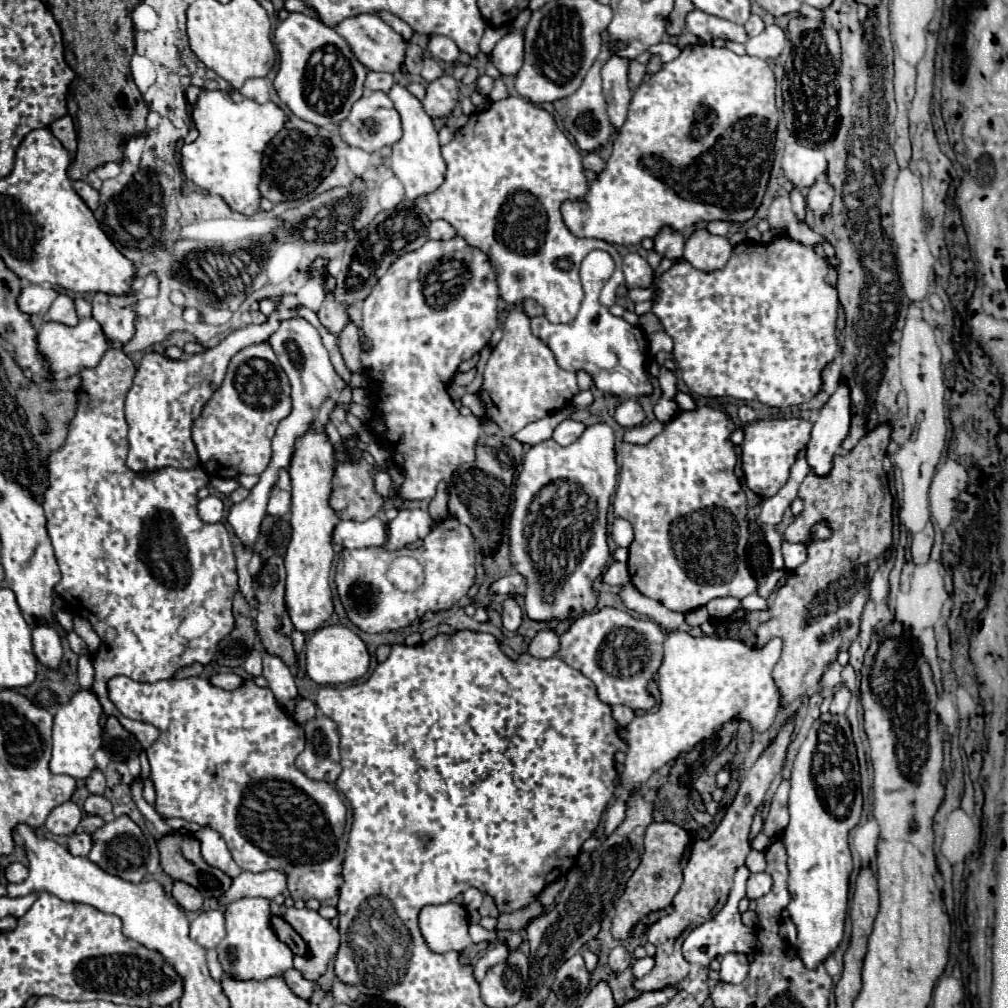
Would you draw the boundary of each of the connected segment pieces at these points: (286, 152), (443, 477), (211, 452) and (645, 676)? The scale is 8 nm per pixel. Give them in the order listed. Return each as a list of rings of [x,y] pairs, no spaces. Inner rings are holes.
[[[297,129],[279,131],[265,149],[263,159],[263,179],[259,191],[271,203],[283,203],[293,199],[303,199],[309,195],[335,167],[337,159],[331,149],[331,141],[323,137],[307,137]]]
[[[459,235],[453,237],[453,239],[447,239],[447,241],[427,241],[421,249],[411,251],[411,253],[403,255],[401,259],[397,259],[389,267],[389,271],[377,281],[377,285],[373,287],[369,297],[363,301],[363,333],[365,333],[365,339],[371,345],[371,349],[361,355],[361,361],[363,361],[363,367],[369,373],[369,377],[375,381],[375,385],[379,383],[379,391],[375,389],[373,395],[377,395],[377,409],[383,411],[381,413],[381,421],[387,425],[387,433],[381,437],[381,441],[393,453],[393,461],[401,467],[401,471],[405,475],[405,481],[403,481],[403,485],[399,489],[401,497],[405,501],[431,499],[435,495],[435,487],[437,487],[439,481],[449,481],[453,477],[453,471],[461,463],[475,459],[475,445],[477,445],[477,439],[481,437],[481,421],[477,417],[463,417],[463,415],[459,415],[457,407],[453,405],[453,401],[451,401],[451,397],[447,393],[447,383],[449,383],[449,377],[457,371],[457,367],[463,361],[471,359],[475,353],[479,353],[489,343],[491,333],[497,329],[497,303],[499,303],[499,287],[497,287],[495,269],[493,269],[489,257],[481,249],[467,245],[467,241],[463,237],[459,237]]]
[[[259,343],[253,347],[241,349],[229,363],[225,379],[221,387],[213,393],[213,397],[205,403],[201,415],[193,421],[191,439],[195,443],[201,467],[209,477],[225,477],[231,479],[235,475],[261,475],[265,471],[265,463],[269,463],[269,447],[273,439],[273,431],[277,423],[289,415],[289,381],[285,379],[285,371],[277,363],[277,357],[269,343]]]
[[[603,607],[573,619],[569,629],[559,637],[557,657],[589,677],[603,703],[627,705],[633,711],[651,711],[657,701],[647,691],[647,683],[663,661],[663,641],[665,631],[657,623],[635,619],[627,611],[615,607]]]

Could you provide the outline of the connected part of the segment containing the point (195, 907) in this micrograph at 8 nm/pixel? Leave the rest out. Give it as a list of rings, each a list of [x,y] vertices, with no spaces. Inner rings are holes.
[[[173,881],[173,889],[171,889],[171,897],[185,909],[185,911],[199,911],[201,903],[203,903],[203,895],[191,887],[189,883],[183,881]]]

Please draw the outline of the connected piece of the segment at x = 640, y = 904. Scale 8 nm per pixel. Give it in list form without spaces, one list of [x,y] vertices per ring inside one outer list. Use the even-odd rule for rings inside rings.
[[[663,821],[663,823],[651,823],[645,833],[645,853],[641,857],[639,867],[627,881],[625,893],[615,903],[615,917],[613,917],[613,937],[615,939],[627,939],[629,931],[637,921],[641,921],[647,913],[665,909],[673,895],[679,891],[683,883],[683,867],[691,855],[693,837],[683,827]]]

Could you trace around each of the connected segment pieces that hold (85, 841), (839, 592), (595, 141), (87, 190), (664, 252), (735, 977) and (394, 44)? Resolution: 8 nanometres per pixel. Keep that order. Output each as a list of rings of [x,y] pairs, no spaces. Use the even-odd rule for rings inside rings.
[[[73,833],[73,835],[69,837],[69,845],[67,845],[67,849],[69,849],[71,855],[87,857],[91,845],[93,845],[93,841],[91,841],[91,835],[89,835],[89,833]]]
[[[889,425],[877,427],[867,437],[863,437],[859,441],[859,445],[855,449],[851,449],[847,455],[837,455],[833,459],[833,471],[825,479],[809,473],[799,487],[799,497],[805,503],[805,507],[803,507],[803,513],[795,519],[795,523],[791,523],[785,529],[783,537],[789,543],[803,543],[807,547],[809,559],[801,567],[793,569],[789,573],[787,583],[775,591],[773,605],[769,607],[773,619],[763,623],[757,629],[757,647],[765,645],[771,637],[783,639],[783,653],[773,669],[773,679],[781,691],[785,705],[803,697],[805,691],[821,679],[827,665],[837,659],[837,653],[849,649],[849,645],[855,641],[855,637],[859,633],[861,611],[863,611],[867,595],[869,595],[867,585],[869,585],[873,573],[877,571],[877,567],[885,561],[885,557],[887,557],[885,553],[891,547],[893,497],[889,493],[887,475],[883,471],[883,459],[887,455],[885,449],[889,445],[889,439],[891,439]],[[815,523],[831,523],[831,531],[833,531],[831,537],[829,539],[813,539],[811,527]]]
[[[607,31],[601,33],[601,41],[603,41],[601,43],[601,53],[599,53],[597,61],[593,63],[593,67],[589,69],[587,77],[583,79],[583,85],[573,95],[569,95],[569,97],[553,103],[555,109],[557,109],[557,113],[563,117],[563,127],[573,135],[577,147],[581,151],[585,151],[585,153],[593,153],[599,147],[605,147],[611,141],[613,133],[615,133],[615,127],[611,125],[609,115],[607,115],[607,103],[605,103],[605,97],[603,97],[603,89],[601,89],[601,67],[611,57],[611,53],[625,49],[627,43],[611,39],[611,35]]]
[[[73,181],[73,189],[79,193],[79,197],[87,203],[87,207],[91,211],[97,209],[97,205],[99,205],[99,193],[89,183],[85,183],[85,181]]]
[[[663,227],[657,235],[655,235],[655,251],[661,257],[667,257],[671,261],[677,261],[683,257],[683,245],[685,245],[685,237],[681,231],[675,231],[671,227]]]
[[[729,953],[723,957],[721,961],[721,969],[719,969],[719,981],[723,983],[741,983],[749,973],[749,963],[747,957],[743,953]]]
[[[357,15],[351,19],[345,19],[343,23],[337,25],[335,29],[351,47],[353,55],[357,57],[357,61],[361,65],[365,65],[365,69],[369,71],[387,71],[387,73],[397,73],[399,65],[405,59],[405,41],[381,19],[377,19],[377,15]]]

